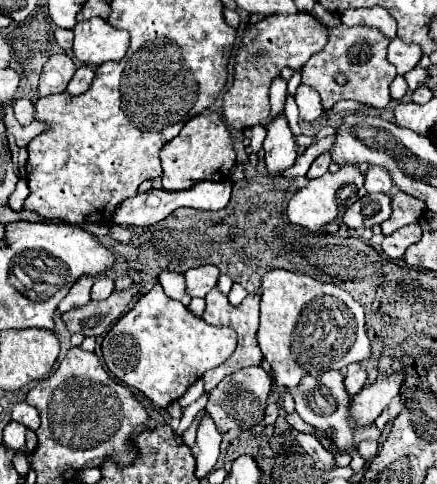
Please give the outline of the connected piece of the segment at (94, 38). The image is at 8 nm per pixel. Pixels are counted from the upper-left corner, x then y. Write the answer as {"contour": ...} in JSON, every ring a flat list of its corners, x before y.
{"contour":[[91,18,77,22,73,40,73,52,77,60,89,66,99,66,103,62,117,62,125,56,129,36,125,30,115,30,103,18]]}

